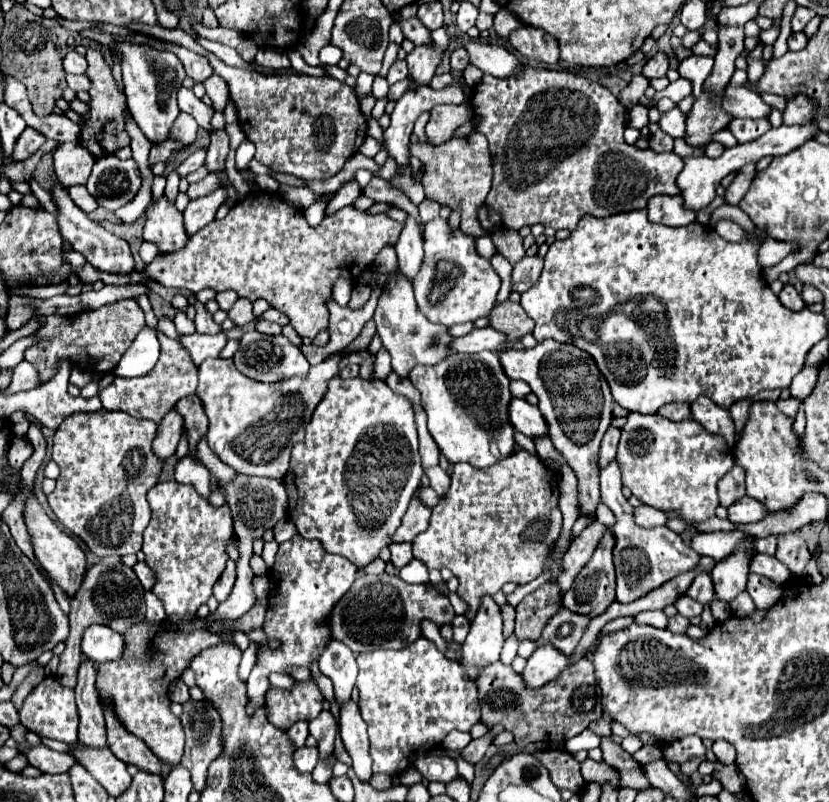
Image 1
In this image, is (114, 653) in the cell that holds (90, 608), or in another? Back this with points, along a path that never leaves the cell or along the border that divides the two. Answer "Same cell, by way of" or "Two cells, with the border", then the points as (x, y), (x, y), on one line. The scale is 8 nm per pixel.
Two cells, with the border (79, 652), (83, 633), (91, 625), (106, 625), (117, 631), (117, 633), (122, 634)

